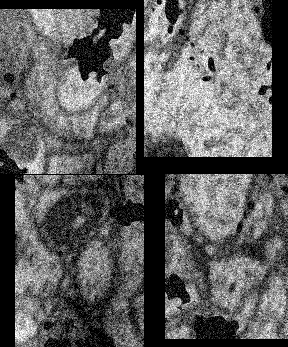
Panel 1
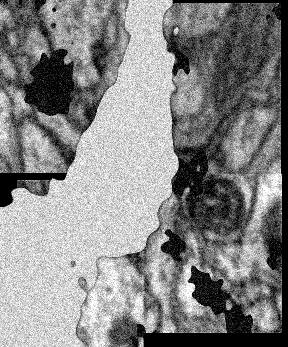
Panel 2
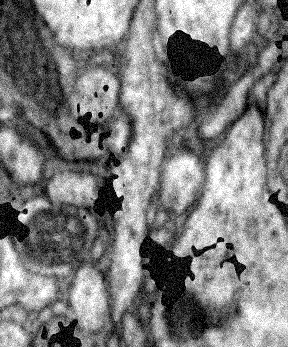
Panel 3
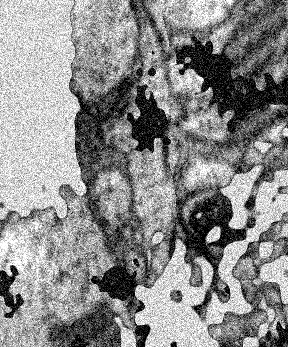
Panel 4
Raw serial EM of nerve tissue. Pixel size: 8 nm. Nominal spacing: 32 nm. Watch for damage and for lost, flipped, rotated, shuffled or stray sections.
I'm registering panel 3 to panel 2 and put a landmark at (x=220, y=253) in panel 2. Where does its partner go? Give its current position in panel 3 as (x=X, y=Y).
(x=49, y=284)

